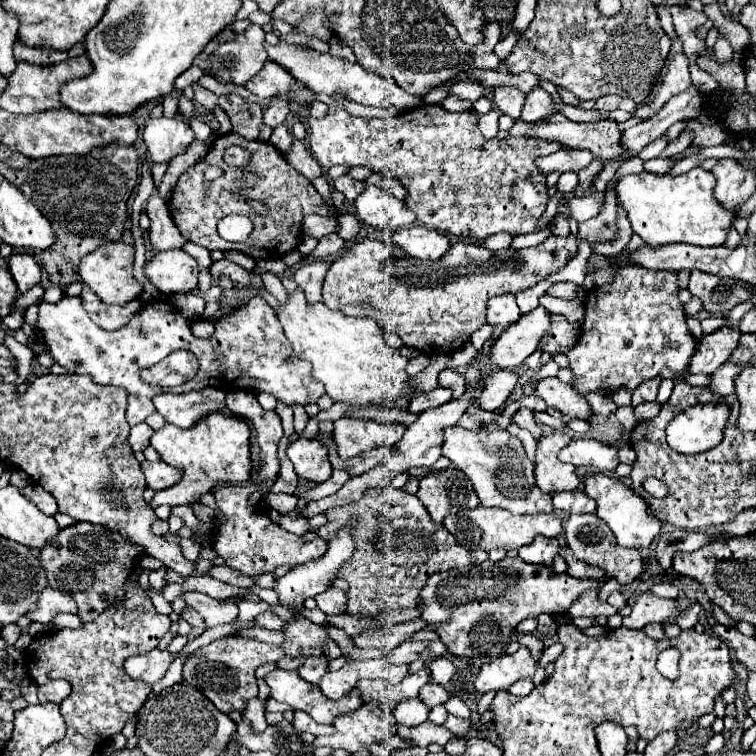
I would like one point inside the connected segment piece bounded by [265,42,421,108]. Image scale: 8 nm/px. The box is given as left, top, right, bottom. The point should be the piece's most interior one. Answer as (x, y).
(322, 73)

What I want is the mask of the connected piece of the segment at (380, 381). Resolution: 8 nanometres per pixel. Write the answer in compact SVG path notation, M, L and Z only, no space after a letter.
M301 288L279 308L279 322L299 358L313 364L313 378L323 382L333 402L351 406L395 406L395 402L413 390L413 376L407 374L407 358L387 346L375 320L353 318L325 308L323 302L309 306Z

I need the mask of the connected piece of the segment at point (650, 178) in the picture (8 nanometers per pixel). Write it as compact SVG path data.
M691 168L681 176L657 176L649 172L629 174L617 182L617 200L629 214L633 232L649 246L687 242L695 246L721 246L739 208L721 208L713 196L715 176L703 168Z

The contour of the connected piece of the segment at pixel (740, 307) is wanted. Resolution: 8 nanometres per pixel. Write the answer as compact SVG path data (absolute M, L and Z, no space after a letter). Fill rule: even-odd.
M747 301L742 304L738 304L732 310L729 316L725 317L725 320L731 322L732 326L737 326L740 319L747 313L751 308L755 308L755 305Z

